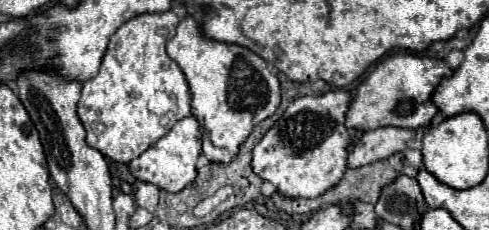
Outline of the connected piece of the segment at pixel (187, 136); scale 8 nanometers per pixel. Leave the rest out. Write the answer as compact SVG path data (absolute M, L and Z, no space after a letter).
M194 117L180 119L168 135L164 135L158 143L154 143L150 149L146 149L140 157L130 161L130 173L146 183L154 183L160 189L166 189L170 193L182 191L186 185L190 185L196 179L196 159L202 151L200 141L200 127Z

